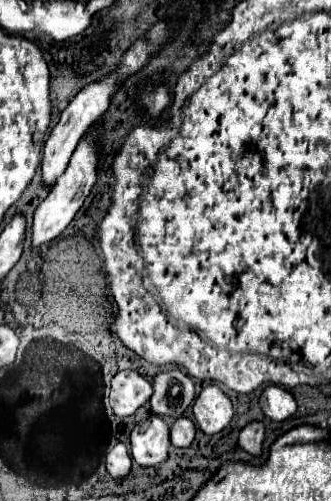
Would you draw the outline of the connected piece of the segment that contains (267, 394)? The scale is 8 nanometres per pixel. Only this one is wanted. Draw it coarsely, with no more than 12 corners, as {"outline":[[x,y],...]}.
{"outline":[[277,385],[263,391],[261,409],[273,421],[297,411],[293,395]]}

